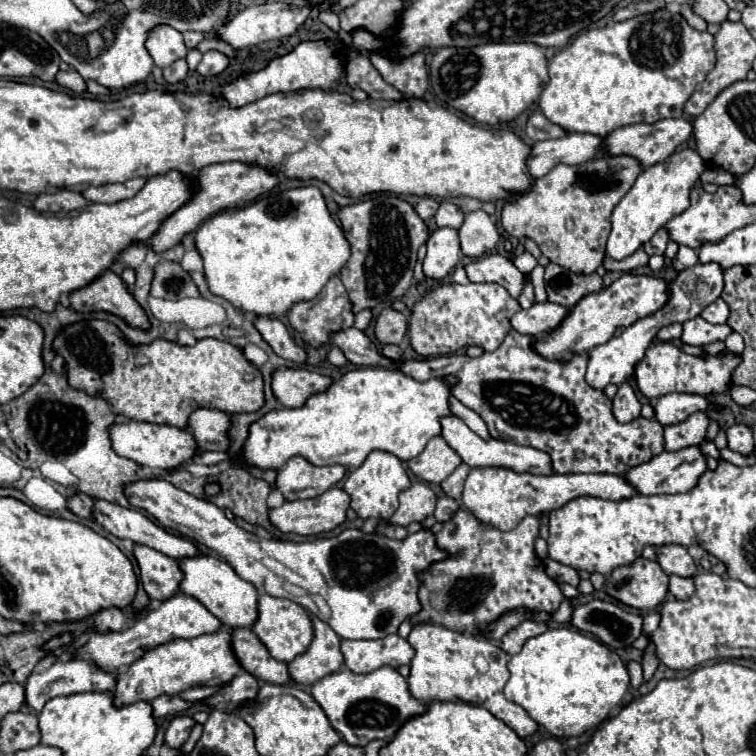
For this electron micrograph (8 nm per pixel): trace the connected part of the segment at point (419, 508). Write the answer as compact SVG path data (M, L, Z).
M413 482L411 488L399 494L399 508L389 522L407 526L411 522L423 522L435 510L435 492L425 482Z

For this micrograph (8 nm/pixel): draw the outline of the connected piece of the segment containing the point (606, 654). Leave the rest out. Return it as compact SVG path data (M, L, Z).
M565 626L549 628L545 634L527 640L523 650L519 654L511 656L509 672L511 672L511 678L505 686L507 700L523 706L537 724L547 728L557 738L581 736L587 730L597 728L609 716L609 712L621 702L621 698L625 696L625 692L629 688L627 666L613 650L609 650L595 638L585 636L585 634L565 628Z

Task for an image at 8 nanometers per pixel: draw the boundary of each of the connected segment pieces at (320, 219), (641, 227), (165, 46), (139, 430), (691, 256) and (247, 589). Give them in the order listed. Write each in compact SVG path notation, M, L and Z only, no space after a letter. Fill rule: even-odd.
M315 186L285 190L285 192L281 192L281 194L275 196L275 198L257 200L257 202L253 202L251 206L245 206L245 208L237 210L237 214L233 214L233 216L227 216L227 214L215 214L215 216L211 216L209 220L205 220L205 222L197 228L197 232L195 232L195 248L197 248L197 252L199 252L201 258L203 258L203 264L205 264L205 266L203 266L203 272L205 272L205 280L207 280L207 284L209 284L209 290L211 290L215 296L221 296L221 298L225 298L227 302L231 302L237 310L241 310L241 312L253 312L253 314L257 314L257 316L281 316L281 314L285 314L295 302L313 300L313 298L321 292L321 288L325 286L325 282L327 282L331 276L335 276L335 274L341 270L341 266L347 262L347 258L349 258L349 244L345 242L345 236L343 236L341 228L339 228L339 226L335 224L335 220L331 218L329 210L327 210L327 204L325 204L325 200L323 200L323 196L321 196L321 192L319 192L319 188L315 188Z
M695 150L675 152L665 162L643 170L633 188L623 196L611 214L613 228L607 240L607 254L613 260L623 260L649 242L651 236L667 224L667 220L681 214L689 206L689 190L695 186L703 170L705 162Z
M157 24L157 26L153 26L149 30L145 48L147 48L147 52L153 58L153 62L159 68L167 68L177 58L185 58L187 56L187 48L183 44L181 32L177 32L169 24Z
M125 422L125 424L115 424L111 430L113 438L113 450L119 456L125 456L141 466L149 468L159 468L159 470L173 470L189 462L195 454L201 452L197 446L197 440L189 430L181 430L175 426L159 426L159 424L149 424L149 422Z
M679 246L679 252L677 252L677 256L673 258L673 268L675 270L685 270L685 268L691 268L691 266L695 266L699 262L699 256L697 256L697 252L693 250L693 248L689 248L689 246Z
M197 556L197 558L183 558L179 564L181 570L185 572L181 592L197 598L225 626L237 630L237 628L251 628L257 622L259 618L257 588L251 582L239 578L237 572L227 562L213 556Z

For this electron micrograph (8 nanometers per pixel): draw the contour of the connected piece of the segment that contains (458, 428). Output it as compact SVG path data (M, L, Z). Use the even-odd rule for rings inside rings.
M447 416L441 420L443 424L443 432L441 436L445 438L445 442L461 456L461 460L473 468L481 468L481 466L501 466L501 468L509 468L515 472L529 472L535 476L551 476L553 474L553 464L549 454L545 454L543 450L537 448L529 448L529 446L517 446L513 442L497 442L497 440L481 440L475 432L471 432L467 428L467 424L457 418L457 416Z

